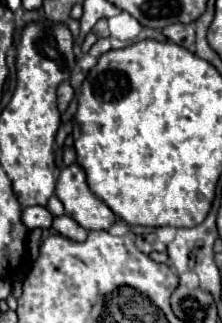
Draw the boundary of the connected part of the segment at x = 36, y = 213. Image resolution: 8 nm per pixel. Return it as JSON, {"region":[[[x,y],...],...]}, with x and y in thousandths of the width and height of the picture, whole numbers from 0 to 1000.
{"region":[[[108,641],[99,647],[99,690],[117,709],[225,709],[234,697],[234,666],[207,641]]]}

